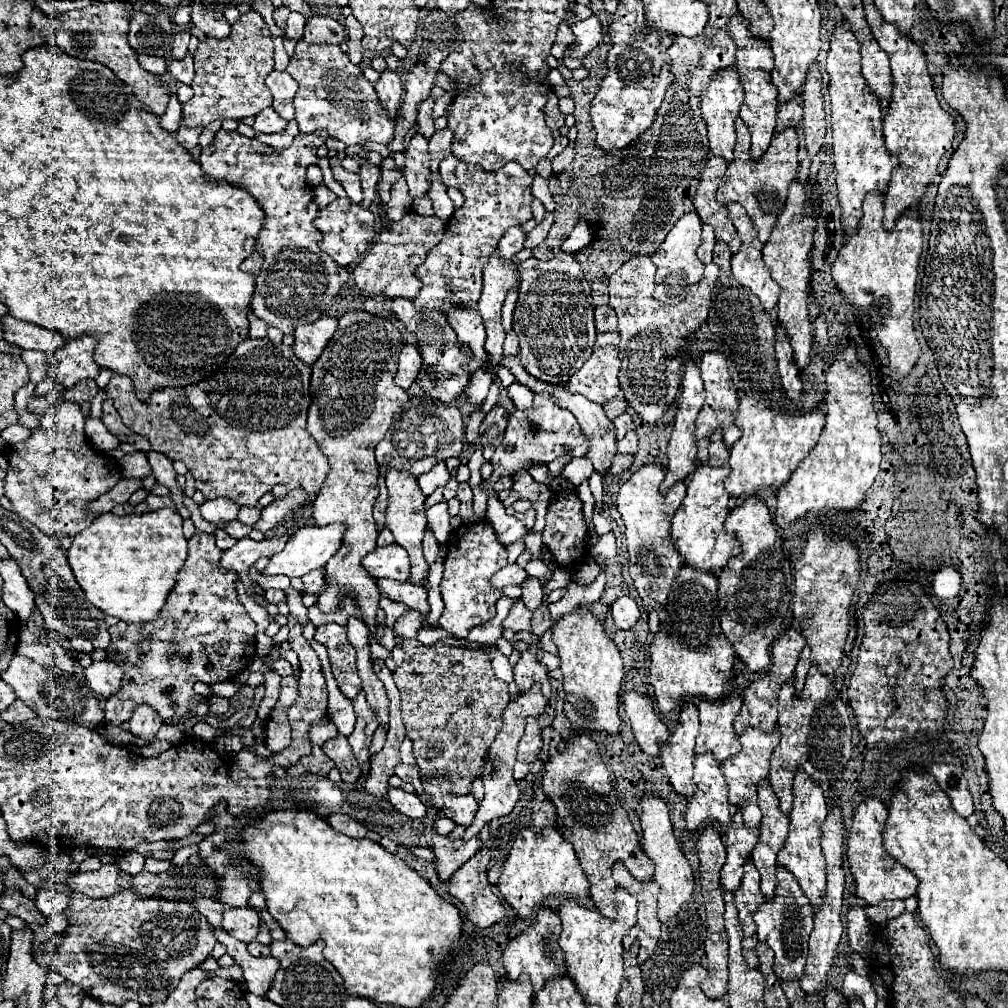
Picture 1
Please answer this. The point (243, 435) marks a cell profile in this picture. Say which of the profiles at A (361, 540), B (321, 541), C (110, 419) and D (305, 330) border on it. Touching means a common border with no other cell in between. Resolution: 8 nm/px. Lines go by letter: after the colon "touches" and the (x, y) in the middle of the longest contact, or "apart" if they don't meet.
A: touches (311, 435)
B: apart
C: touches (126, 425)
D: touches (299, 358)

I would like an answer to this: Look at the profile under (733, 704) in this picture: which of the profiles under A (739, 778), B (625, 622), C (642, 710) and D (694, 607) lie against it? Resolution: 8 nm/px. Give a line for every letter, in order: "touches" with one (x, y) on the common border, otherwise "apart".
A: touches (736, 753)
B: apart
C: apart
D: touches (715, 701)

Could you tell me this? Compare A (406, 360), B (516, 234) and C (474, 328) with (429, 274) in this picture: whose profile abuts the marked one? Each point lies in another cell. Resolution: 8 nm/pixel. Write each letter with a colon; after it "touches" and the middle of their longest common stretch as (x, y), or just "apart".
A: apart
B: touches (504, 233)
C: touches (460, 304)

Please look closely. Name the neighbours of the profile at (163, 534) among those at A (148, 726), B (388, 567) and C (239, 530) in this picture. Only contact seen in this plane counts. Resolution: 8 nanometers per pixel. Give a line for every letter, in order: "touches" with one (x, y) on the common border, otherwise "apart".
A: apart
B: apart
C: apart

